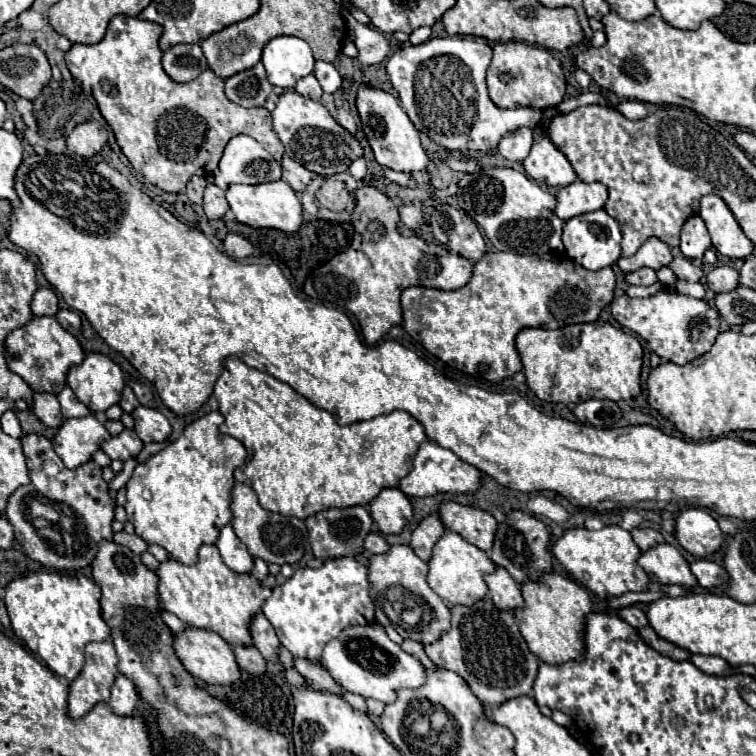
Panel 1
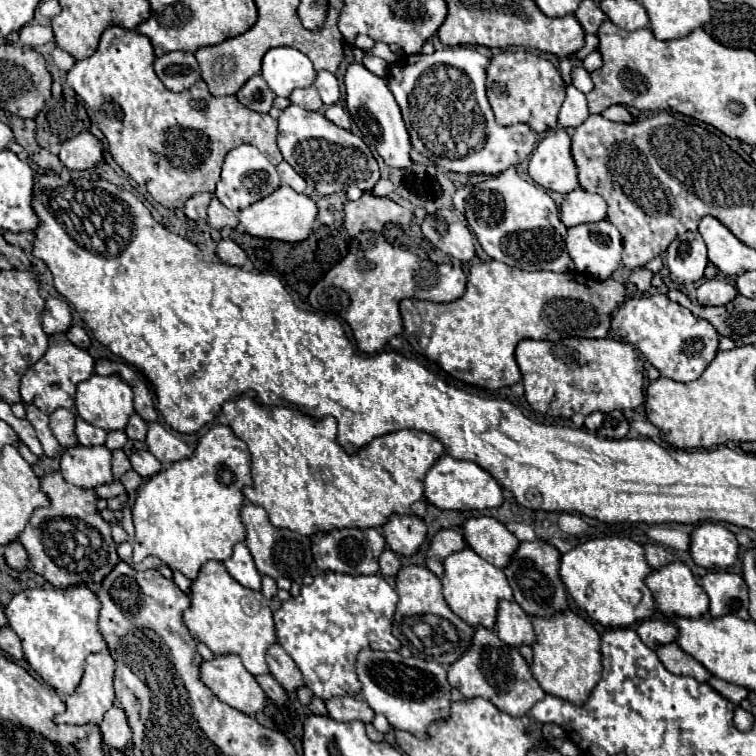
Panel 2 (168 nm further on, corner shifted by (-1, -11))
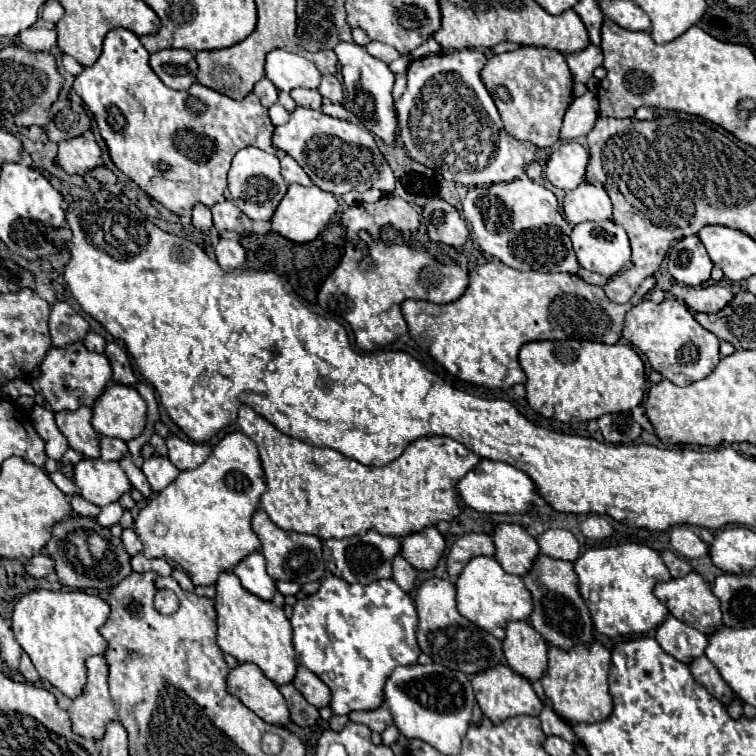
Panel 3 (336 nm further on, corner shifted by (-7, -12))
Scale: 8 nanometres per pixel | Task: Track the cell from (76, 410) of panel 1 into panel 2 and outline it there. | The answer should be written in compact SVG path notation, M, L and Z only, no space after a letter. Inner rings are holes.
M77 417L77 423L75 423L75 425L77 425L77 429L75 429L77 439L79 439L79 443L83 443L85 447L93 447L93 445L103 445L103 443L105 443L107 433L105 433L103 429L99 429L99 427L83 421L81 417Z

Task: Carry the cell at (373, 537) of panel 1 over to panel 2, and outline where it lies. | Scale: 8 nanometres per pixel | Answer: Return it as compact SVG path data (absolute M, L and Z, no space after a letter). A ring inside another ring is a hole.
M385 549L381 553L381 557L379 557L379 567L381 567L381 575L395 577L399 573L399 569L401 569L401 561L391 549Z

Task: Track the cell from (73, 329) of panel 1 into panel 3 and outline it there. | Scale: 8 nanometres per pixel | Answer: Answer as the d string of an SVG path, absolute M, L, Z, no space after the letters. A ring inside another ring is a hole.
M89 332L89 334L83 338L83 346L85 346L87 350L91 350L91 352L103 354L103 350L105 350L105 340L103 340L99 334Z

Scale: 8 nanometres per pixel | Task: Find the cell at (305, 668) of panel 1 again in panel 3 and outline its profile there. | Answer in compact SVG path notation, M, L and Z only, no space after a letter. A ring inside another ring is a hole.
M379 706L375 710L357 710L357 712L351 712L349 714L351 722L359 722L359 724L365 724L369 726L373 732L383 732L389 724L393 724L393 718L391 718L391 712L387 706Z

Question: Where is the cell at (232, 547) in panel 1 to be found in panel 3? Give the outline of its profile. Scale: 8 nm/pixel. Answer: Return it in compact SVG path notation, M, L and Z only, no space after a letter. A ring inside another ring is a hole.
M253 552L249 556L245 556L235 568L233 572L237 574L237 578L241 580L241 584L255 596L263 598L263 600L271 600L275 594L275 580L269 578L269 574L265 572L265 558L261 556L261 552Z

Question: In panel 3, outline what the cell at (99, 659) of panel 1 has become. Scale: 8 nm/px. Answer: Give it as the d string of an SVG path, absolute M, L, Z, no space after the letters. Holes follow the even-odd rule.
M105 656L87 658L87 684L69 708L71 728L83 738L101 740L105 726L117 718L117 708L109 696L109 666Z

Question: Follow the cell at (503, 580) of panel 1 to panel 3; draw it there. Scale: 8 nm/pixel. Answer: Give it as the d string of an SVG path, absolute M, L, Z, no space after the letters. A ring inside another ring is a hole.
M527 620L507 624L503 652L507 664L527 680L537 680L545 674L547 642Z

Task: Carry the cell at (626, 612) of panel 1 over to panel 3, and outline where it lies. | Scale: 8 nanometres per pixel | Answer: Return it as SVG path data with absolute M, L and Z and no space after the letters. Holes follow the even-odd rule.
M671 614L655 630L655 640L667 654L685 664L697 656L703 656L703 650L707 646L707 634L691 628L689 624L677 620Z

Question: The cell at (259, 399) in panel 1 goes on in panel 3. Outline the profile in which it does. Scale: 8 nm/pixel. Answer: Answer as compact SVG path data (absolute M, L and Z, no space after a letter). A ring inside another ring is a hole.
M241 406L237 418L245 436L249 436L261 456L267 492L261 496L261 508L269 514L269 518L283 530L295 530L301 534L313 534L321 540L327 538L347 538L355 534L365 534L367 530L377 530L387 536L407 536L409 532L419 532L421 528L433 526L439 520L453 520L459 514L459 500L455 492L455 484L465 472L469 472L477 462L471 450L467 450L461 442L447 436L427 436L411 442L405 452L383 468L363 466L355 460L345 458L337 450L311 446L293 436L285 436L271 422L259 416L253 408Z

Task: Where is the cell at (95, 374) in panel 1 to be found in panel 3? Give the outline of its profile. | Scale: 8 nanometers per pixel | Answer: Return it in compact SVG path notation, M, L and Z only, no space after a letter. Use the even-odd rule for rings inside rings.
M111 384L95 400L91 424L103 436L129 442L143 432L145 412L147 404L135 388Z

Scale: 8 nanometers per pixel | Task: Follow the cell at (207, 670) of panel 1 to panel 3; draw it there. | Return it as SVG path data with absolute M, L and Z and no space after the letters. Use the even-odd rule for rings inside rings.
M243 662L237 668L229 670L227 690L249 710L253 710L261 720L277 726L285 726L289 722L285 698L255 664Z

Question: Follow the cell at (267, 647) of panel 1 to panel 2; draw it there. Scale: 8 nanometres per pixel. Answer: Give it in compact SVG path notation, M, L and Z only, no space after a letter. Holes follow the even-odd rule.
M279 643L271 645L267 651L267 663L271 669L271 675L287 689L287 691L297 691L303 687L303 675L299 675L299 667L295 667L295 661L283 651Z

